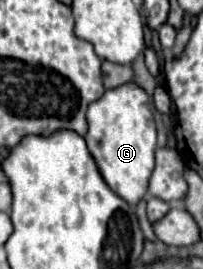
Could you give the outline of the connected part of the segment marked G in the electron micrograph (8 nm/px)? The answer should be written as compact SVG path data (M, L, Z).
M135 83L109 89L101 99L89 105L87 123L89 131L85 135L85 143L97 163L103 181L121 199L137 205L141 199L147 197L147 183L155 165L153 153L157 133L153 113L149 109L149 95Z

